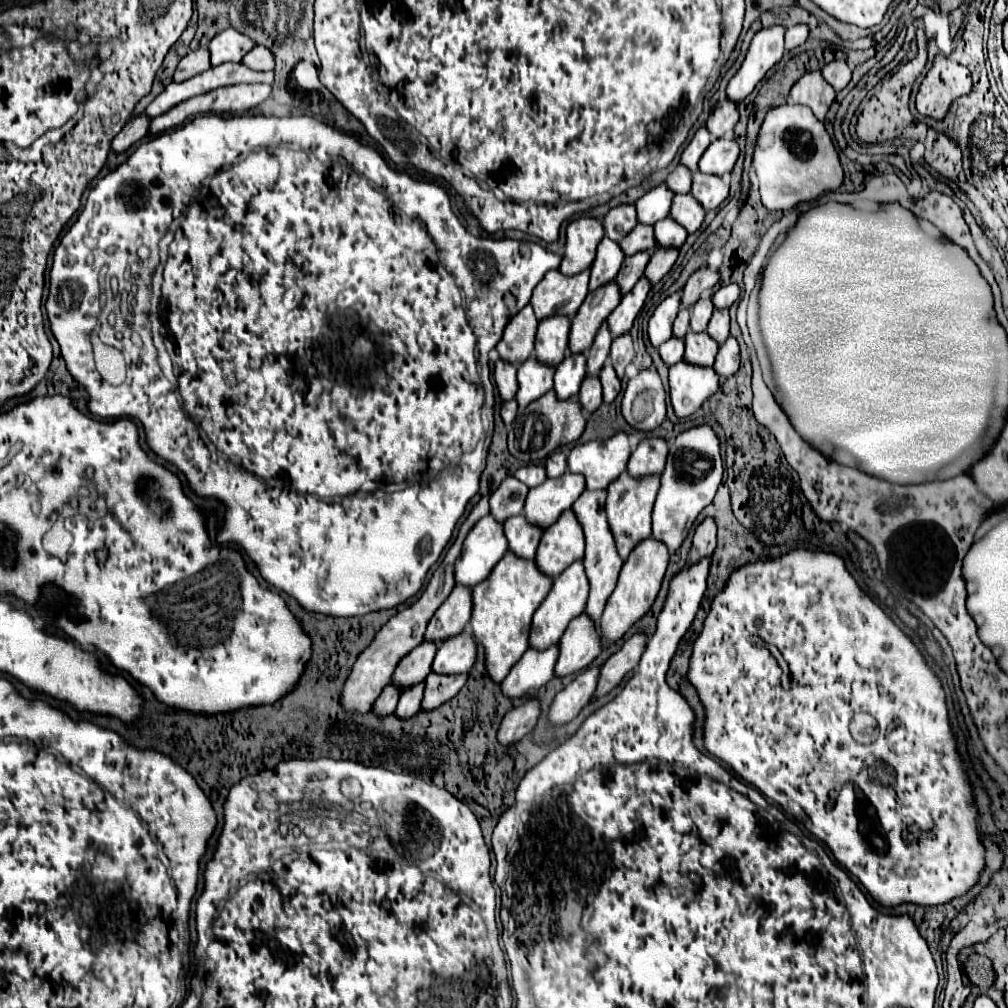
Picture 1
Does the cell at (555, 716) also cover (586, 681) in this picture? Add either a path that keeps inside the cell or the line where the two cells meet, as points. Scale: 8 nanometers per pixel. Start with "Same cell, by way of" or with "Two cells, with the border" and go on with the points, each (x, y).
Same cell, by way of (567, 710)

